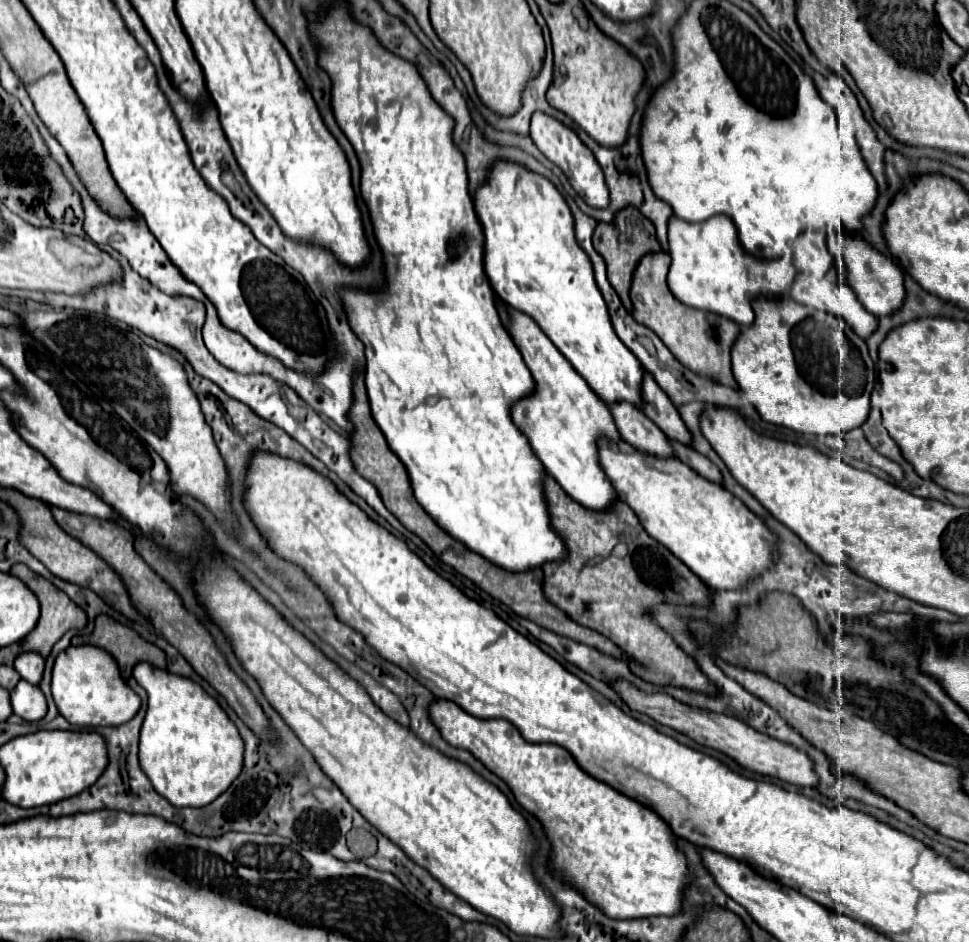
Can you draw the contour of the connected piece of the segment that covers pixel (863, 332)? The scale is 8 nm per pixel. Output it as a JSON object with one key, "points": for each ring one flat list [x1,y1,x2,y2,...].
{"points":[[834,270,832,276,826,276,826,278,812,278,812,276,804,276,804,274,798,274,796,276,796,284,792,286,792,296,796,302,800,304,806,304,806,306,812,306,816,310,824,310,828,314,834,314,834,316,840,316,844,320,848,320,848,324,854,328,854,332,862,338,862,340,868,340,874,332,876,332,876,318,858,302,856,294,842,284,842,280,838,278,838,272]]}

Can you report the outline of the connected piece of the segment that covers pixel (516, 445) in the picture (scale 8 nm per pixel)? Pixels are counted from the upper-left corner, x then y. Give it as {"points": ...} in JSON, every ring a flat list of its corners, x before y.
{"points":[[336,2,334,8,320,18,320,28,316,28,316,40,320,40,320,48,324,52,320,54,320,66,330,74,332,78,332,104,334,104,334,116,342,132,348,136,350,144,354,146,360,166,362,166,362,182,360,192,364,202,368,204,370,218,374,224,376,240,384,252,386,262,386,278,388,286,384,294,368,294,368,292,344,292,344,304,348,304,348,320,356,336,366,346,366,390,370,398,370,408,376,424,384,432,392,452,402,460,402,464,408,470,412,490,416,490,416,500,424,508,424,512,438,524,440,530,444,530,454,540,462,542,468,550,476,552,478,556,486,558,498,568,504,568,506,572,528,572,534,568,540,568,548,562,562,562,568,558,568,548,560,534,552,528,550,516,548,516,548,502,544,496,544,478,546,470,544,464,534,456,528,438,516,428,512,422,512,404,516,404,522,398,528,398,530,392,534,392,534,380,530,376,528,366,522,360,520,350,512,342,506,328,502,328,498,310,494,306,494,292,488,284,488,278,484,274,484,234,482,226,474,212,474,202,468,192,468,178,464,168,464,156,456,152,456,146,452,144,452,118,432,100,426,84,420,80,420,74,412,64,406,60,400,60,398,56,392,56,390,52,384,52,376,40,372,40,372,32,368,28,360,28,360,24,352,24,348,20,348,12,344,12,344,2]]}

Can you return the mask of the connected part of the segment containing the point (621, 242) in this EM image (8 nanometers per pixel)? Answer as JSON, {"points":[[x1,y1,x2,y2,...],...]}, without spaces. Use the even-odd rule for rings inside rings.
{"points":[[626,208,624,212,618,212,616,214,616,224,598,224,596,226,596,232,594,232,594,248,596,248,596,252,604,258,604,262,606,262,606,266,608,266,608,280,610,280,610,284,612,284,612,288,616,290,616,294,620,296,620,300,622,300,622,304,624,304,624,308,628,310,628,312,632,312,634,308,632,308,632,302,630,302,630,286,632,286,632,276,634,276,634,270,636,270,636,266,638,266,638,262,642,260,642,256,646,256,646,254,656,254,656,252,660,252,662,248,660,248,660,242,658,242,658,238,656,238,656,230,654,230,654,226,648,222,648,218,644,218,640,212,636,212,636,208],[638,218,642,218,640,222,642,224,638,224],[632,222,636,222,634,226,628,226,628,224,632,224],[630,228,630,234,626,232]]}

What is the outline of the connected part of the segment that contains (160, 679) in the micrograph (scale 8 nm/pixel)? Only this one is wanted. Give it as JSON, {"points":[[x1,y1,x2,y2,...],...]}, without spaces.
{"points":[[138,664,132,672,148,692,148,710,140,732,140,766,154,790,172,806,206,806,236,780,242,770,244,742,220,704,196,682]]}

